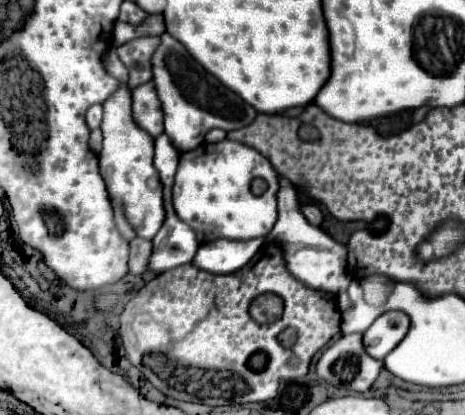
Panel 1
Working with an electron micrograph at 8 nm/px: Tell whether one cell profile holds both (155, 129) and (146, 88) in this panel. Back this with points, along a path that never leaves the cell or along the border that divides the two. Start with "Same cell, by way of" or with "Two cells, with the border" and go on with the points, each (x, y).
Same cell, by way of (150, 119)

